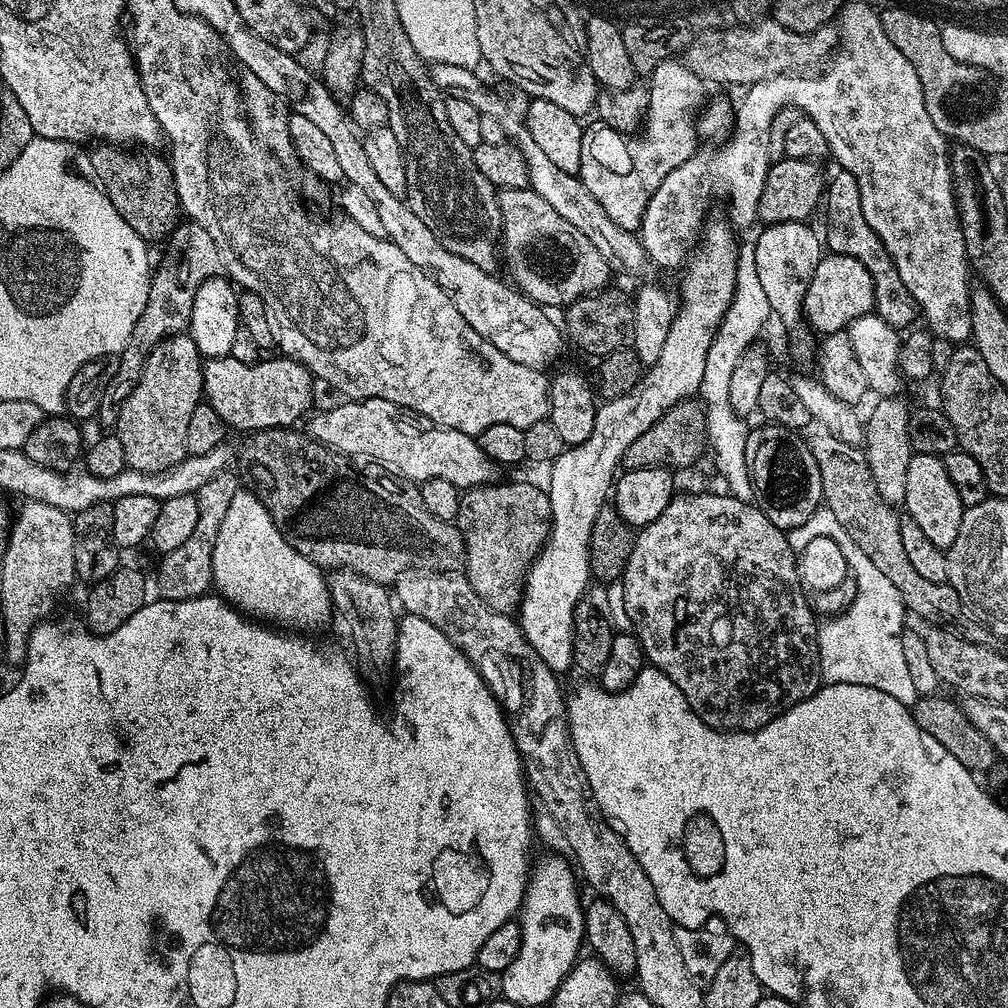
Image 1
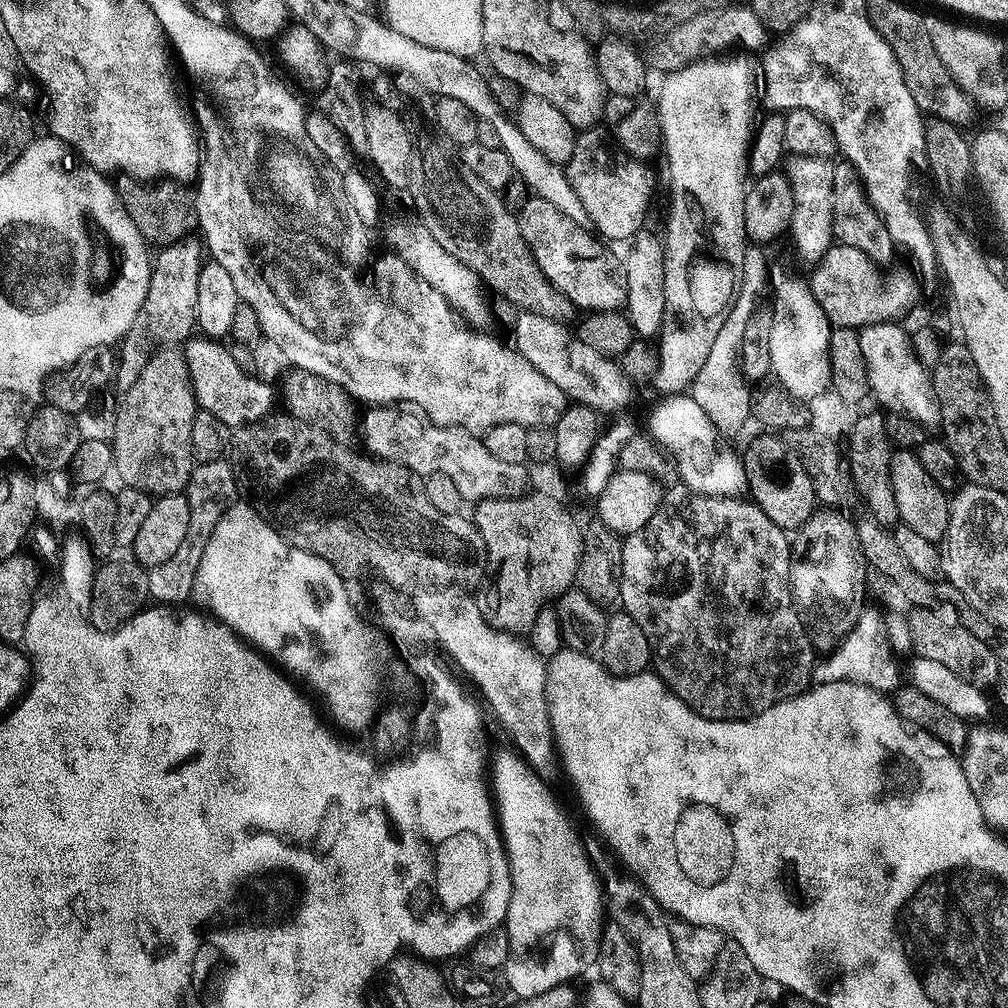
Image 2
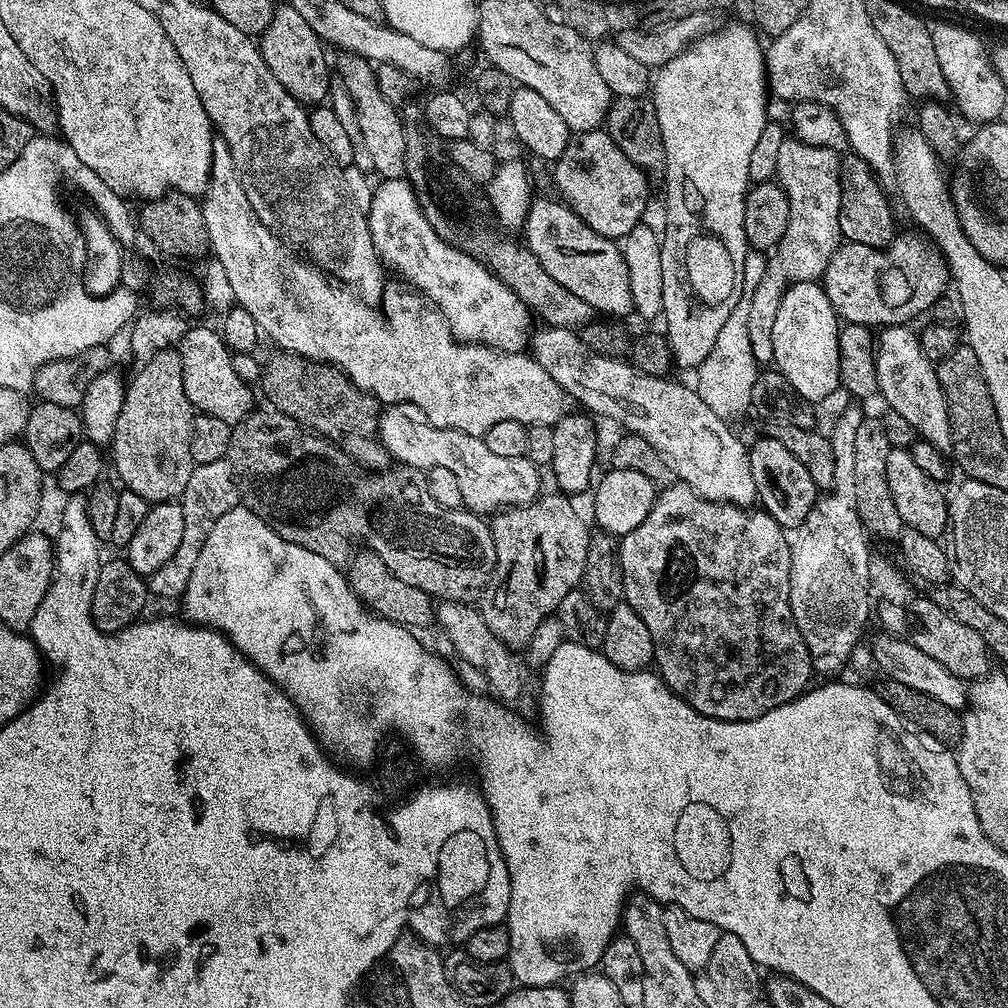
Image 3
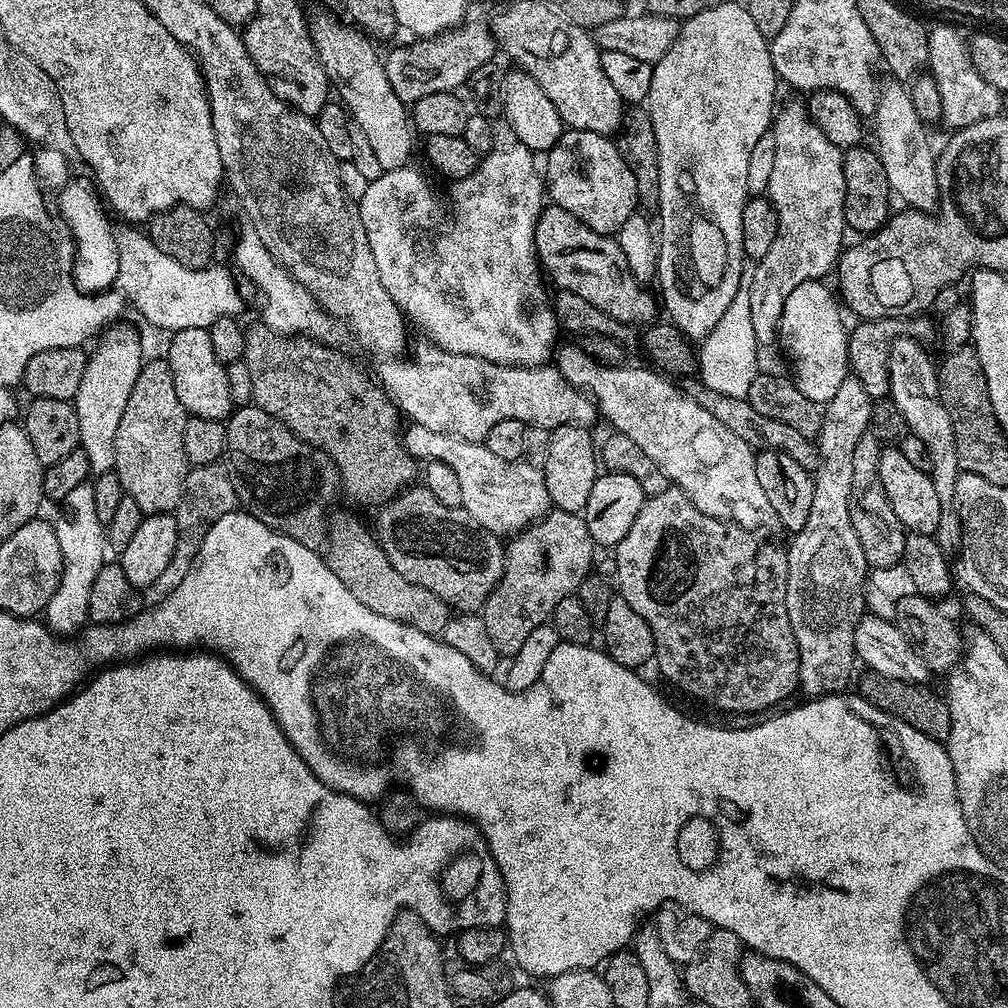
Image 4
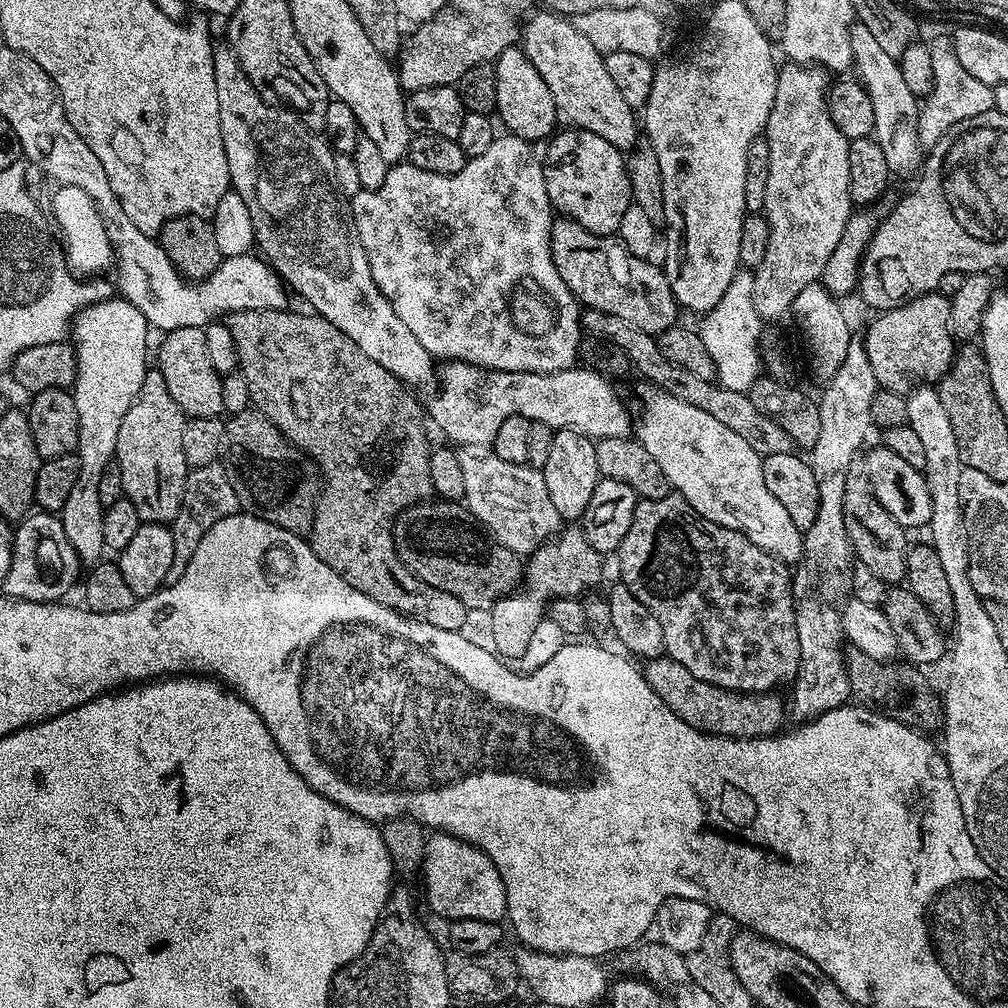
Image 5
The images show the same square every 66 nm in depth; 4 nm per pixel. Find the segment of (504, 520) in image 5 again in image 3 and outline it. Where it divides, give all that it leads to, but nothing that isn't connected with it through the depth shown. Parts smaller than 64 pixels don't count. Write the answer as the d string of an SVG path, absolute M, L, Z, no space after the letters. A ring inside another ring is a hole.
M390 404L387 405L381 411L375 425L375 431L378 433L378 439L380 444L385 450L387 450L389 457L393 461L399 462L401 465L407 466L409 468L418 468L421 470L427 470L433 468L435 464L438 466L446 466L446 470L451 470L454 474L454 478L458 478L458 487L462 489L462 498L464 499L463 507L465 509L471 510L477 514L487 514L495 513L497 510L503 510L506 508L514 508L521 504L531 504L533 500L537 499L541 495L542 489L540 489L540 472L541 469L537 465L532 464L526 458L502 458L498 454L493 454L486 446L486 442L483 438L478 436L471 436L465 432L459 432L457 428L439 428L434 426L428 421L422 414L422 410L418 410L414 404Z

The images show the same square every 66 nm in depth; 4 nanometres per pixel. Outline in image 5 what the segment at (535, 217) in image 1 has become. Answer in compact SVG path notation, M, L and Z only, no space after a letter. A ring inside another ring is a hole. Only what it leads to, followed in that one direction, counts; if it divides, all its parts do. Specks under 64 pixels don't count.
M556 218L550 230L552 258L562 282L584 308L615 314L638 330L659 334L677 323L678 305L664 277L663 267L652 260L643 260L628 251L615 235L599 236L578 222Z

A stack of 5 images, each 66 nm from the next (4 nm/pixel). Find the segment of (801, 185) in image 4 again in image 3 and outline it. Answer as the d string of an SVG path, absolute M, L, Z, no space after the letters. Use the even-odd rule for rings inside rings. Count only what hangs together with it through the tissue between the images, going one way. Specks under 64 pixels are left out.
M795 138L784 139L778 149L775 179L786 194L790 214L786 234L782 234L779 244L767 257L768 269L765 270L760 285L753 292L751 289L746 300L748 350L757 365L768 366L773 363L773 323L784 292L791 284L819 281L828 265L828 259L835 254L841 243L839 210L842 172L838 167L838 158L836 162L836 156L837 153L833 149L801 144Z

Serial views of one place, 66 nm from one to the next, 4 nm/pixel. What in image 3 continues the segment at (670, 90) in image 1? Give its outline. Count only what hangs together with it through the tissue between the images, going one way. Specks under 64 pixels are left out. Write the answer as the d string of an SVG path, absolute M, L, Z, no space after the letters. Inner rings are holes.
M607 131L575 133L569 139L566 150L562 150L562 154L554 161L554 168L556 188L561 192L559 195L563 203L576 212L578 218L582 218L586 226L590 226L590 230L602 234L607 240L623 241L624 236L630 234L630 230L634 230L634 226L638 226L645 219L644 211L648 208L650 181L641 168L634 166L634 162L630 162L630 158L626 158L626 154L618 150L618 146L608 136Z

